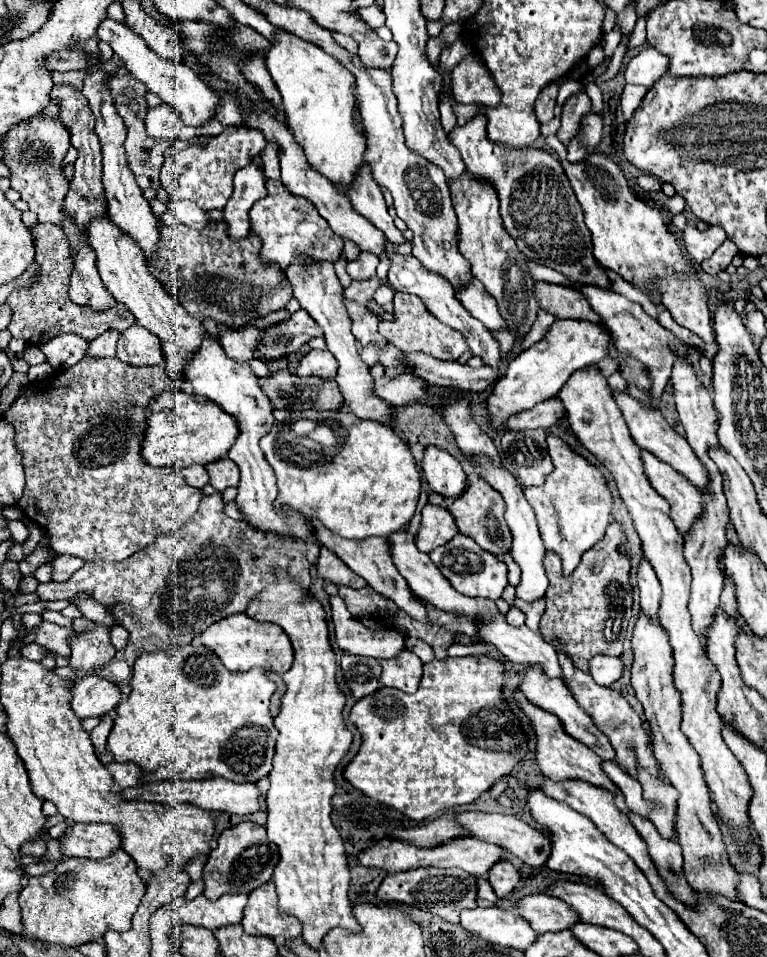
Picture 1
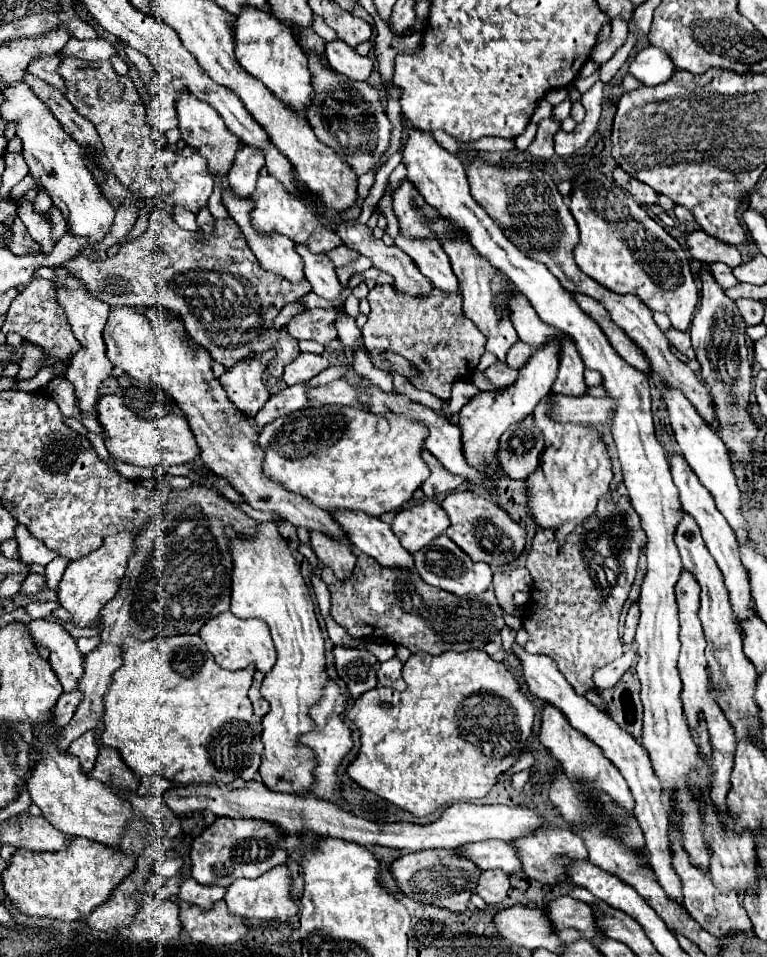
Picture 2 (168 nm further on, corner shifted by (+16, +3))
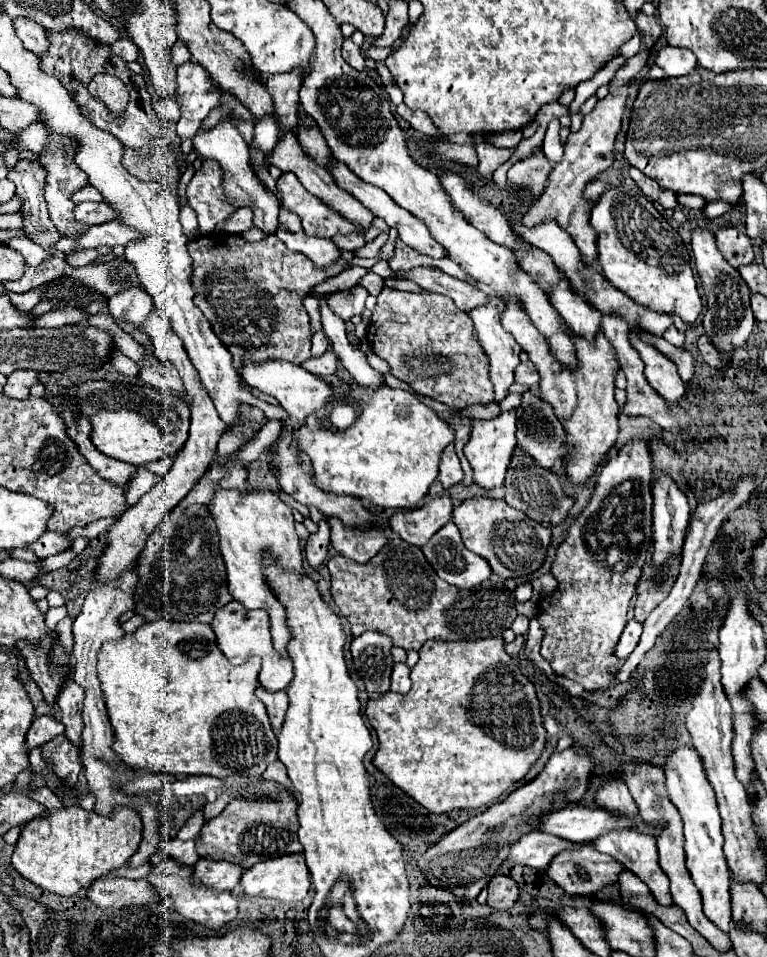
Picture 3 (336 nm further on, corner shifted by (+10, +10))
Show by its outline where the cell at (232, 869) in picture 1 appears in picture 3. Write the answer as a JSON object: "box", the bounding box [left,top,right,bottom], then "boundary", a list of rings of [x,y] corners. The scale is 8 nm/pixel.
{"box":[196,790,302,870],"boundary":[[[280,790],[276,798],[236,796],[220,816],[208,820],[196,836],[196,850],[202,858],[218,858],[240,864],[244,870],[256,862],[302,852],[298,842],[298,802],[290,790]]]}

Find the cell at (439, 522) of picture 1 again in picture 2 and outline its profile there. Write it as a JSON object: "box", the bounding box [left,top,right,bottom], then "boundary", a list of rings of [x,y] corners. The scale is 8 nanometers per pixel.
{"box":[392,499,450,553],"boundary":[[[424,499],[408,509],[398,511],[392,521],[392,531],[408,553],[416,553],[432,539],[442,535],[448,525],[450,521],[444,509],[438,503]]]}

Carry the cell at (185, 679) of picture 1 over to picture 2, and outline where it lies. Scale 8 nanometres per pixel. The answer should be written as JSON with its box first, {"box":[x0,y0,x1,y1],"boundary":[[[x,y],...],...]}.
{"box":[100,635,262,783],"boundary":[[[198,635],[154,637],[146,643],[126,641],[124,665],[112,675],[112,685],[104,695],[106,713],[100,745],[118,749],[126,767],[138,775],[164,775],[172,783],[248,781],[256,775],[262,755],[260,723],[254,719],[248,699],[252,675],[254,665],[238,671],[222,669]]]}

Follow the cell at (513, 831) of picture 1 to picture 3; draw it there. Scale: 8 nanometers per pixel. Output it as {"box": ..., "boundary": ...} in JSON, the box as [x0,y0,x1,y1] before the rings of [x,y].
{"box":[548,846,624,896],"boundary":[[[578,846],[578,850],[562,852],[558,858],[554,858],[554,864],[548,868],[548,876],[568,894],[574,896],[594,896],[602,888],[612,886],[618,882],[618,876],[624,872],[624,866],[610,858],[608,854],[600,854],[594,846]]]}

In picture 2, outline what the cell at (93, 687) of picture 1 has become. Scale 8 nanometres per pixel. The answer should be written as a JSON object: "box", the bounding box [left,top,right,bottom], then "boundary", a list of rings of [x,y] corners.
{"box":[52,689,82,727],"boundary":[[[80,689],[64,693],[60,697],[60,701],[56,703],[56,709],[54,709],[54,717],[52,717],[54,727],[66,727],[70,723],[72,715],[76,713],[80,701],[82,701],[82,691]]]}

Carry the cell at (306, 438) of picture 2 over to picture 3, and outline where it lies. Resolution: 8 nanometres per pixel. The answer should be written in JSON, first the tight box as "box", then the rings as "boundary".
{"box":[294,384,454,508],"boundary":[[[386,384],[380,388],[352,388],[346,398],[356,408],[356,422],[346,430],[338,430],[332,426],[332,402],[322,406],[318,412],[310,414],[310,418],[306,418],[306,424],[294,430],[298,446],[302,446],[306,454],[310,454],[314,466],[314,482],[324,490],[336,494],[366,498],[380,508],[416,508],[418,502],[428,494],[430,484],[438,476],[442,450],[454,440],[454,426],[444,422],[436,414],[436,410],[426,406],[412,392],[388,388]]]}

